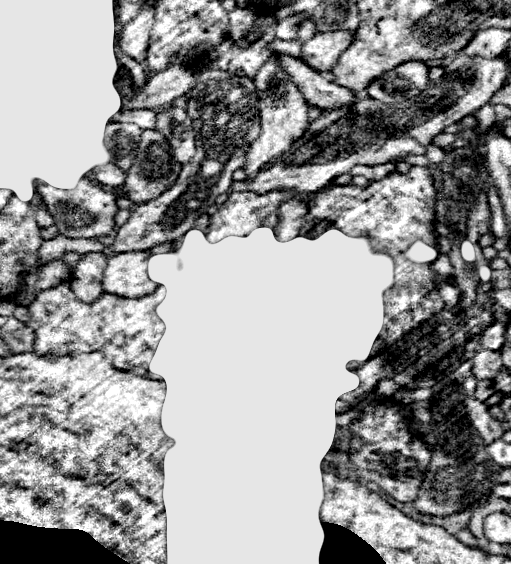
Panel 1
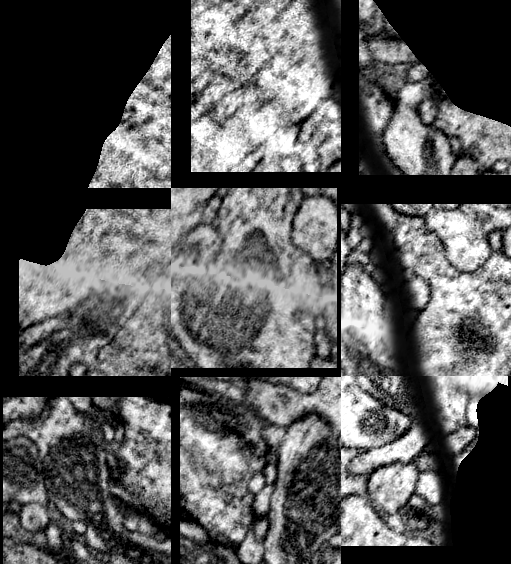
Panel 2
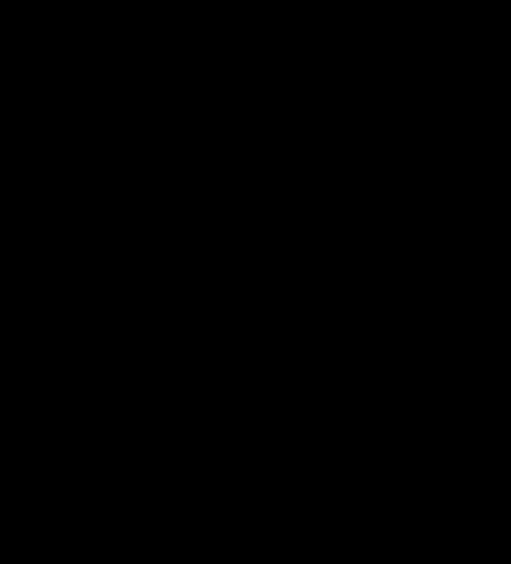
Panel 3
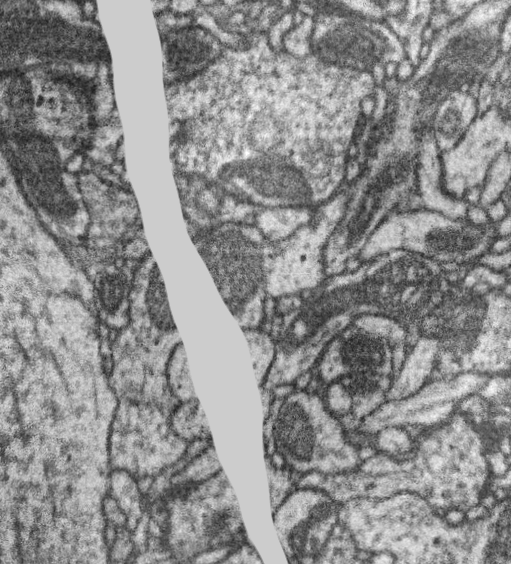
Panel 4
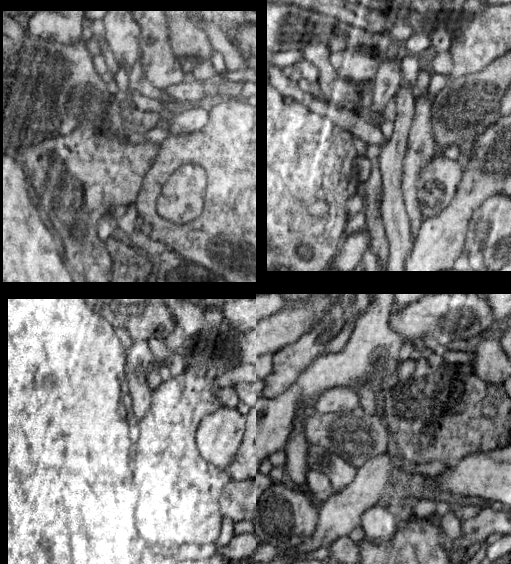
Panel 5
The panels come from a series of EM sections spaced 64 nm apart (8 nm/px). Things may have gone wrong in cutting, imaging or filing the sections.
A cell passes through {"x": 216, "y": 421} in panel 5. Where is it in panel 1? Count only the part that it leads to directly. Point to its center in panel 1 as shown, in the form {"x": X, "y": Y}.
{"x": 135, "y": 273}

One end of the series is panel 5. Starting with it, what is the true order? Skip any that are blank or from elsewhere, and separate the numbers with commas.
5, 4, 1, 2

